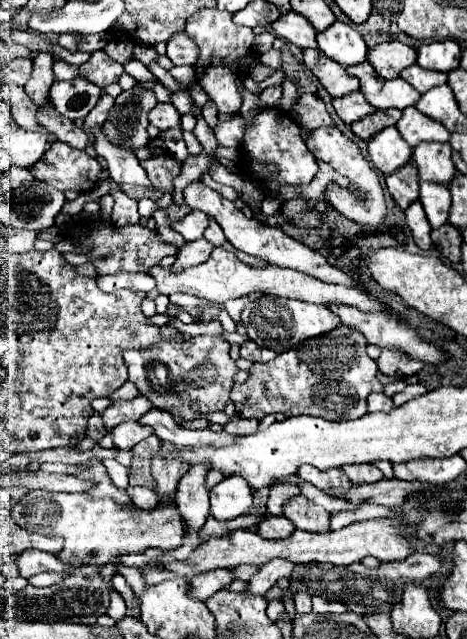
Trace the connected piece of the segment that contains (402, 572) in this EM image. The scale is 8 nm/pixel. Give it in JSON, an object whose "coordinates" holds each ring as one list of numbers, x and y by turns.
{"coordinates":[[411,553,403,561,389,561,381,563,377,569,367,569,363,563,351,563,345,567,327,565,327,563,307,563,295,565,293,575,289,575,289,593,295,597,297,593,307,595,321,595,323,599,335,599,345,603,353,613,359,615,373,615,373,613,391,613,391,607,399,603,403,597,403,587,407,581,419,583,439,571,441,561,427,553]]}

